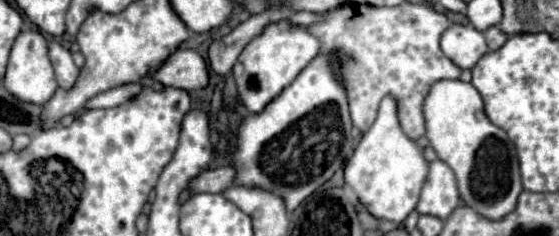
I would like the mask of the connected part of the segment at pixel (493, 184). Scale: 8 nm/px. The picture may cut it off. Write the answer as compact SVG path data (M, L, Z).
M441 80L433 84L423 102L423 116L429 144L439 160L453 168L465 206L489 220L501 220L513 212L523 192L517 152L505 130L487 118L475 86L461 80Z

